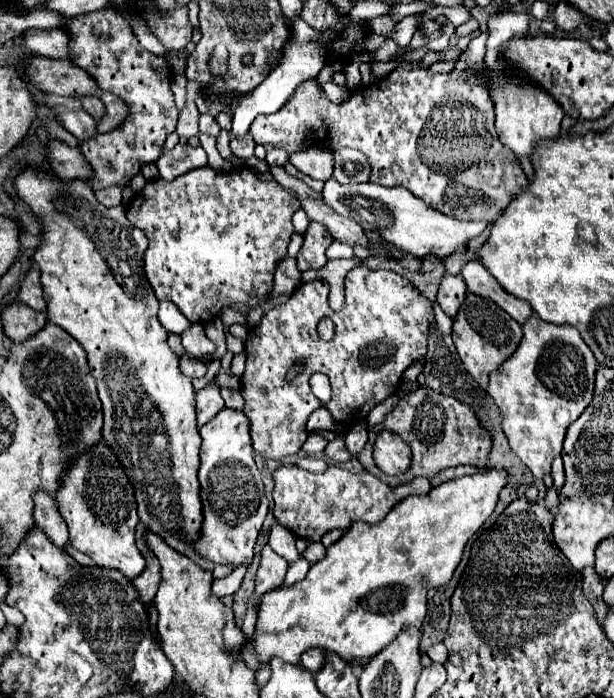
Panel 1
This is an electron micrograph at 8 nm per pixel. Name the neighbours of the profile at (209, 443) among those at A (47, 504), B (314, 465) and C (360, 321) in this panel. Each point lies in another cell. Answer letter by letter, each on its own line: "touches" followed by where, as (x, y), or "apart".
A: apart
B: apart
C: touches (249, 431)

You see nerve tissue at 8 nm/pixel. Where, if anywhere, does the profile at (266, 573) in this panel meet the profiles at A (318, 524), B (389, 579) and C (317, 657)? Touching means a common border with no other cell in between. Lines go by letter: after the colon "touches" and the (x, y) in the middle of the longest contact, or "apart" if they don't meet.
A: apart
B: touches (269, 591)
C: apart

